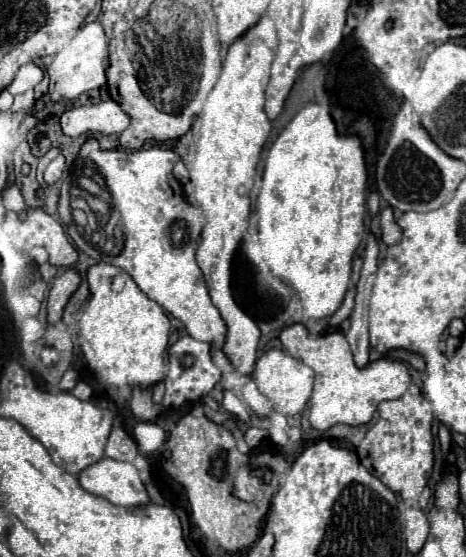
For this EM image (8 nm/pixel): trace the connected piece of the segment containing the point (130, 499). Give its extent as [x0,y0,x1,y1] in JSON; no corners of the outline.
[78,457,148,507]

